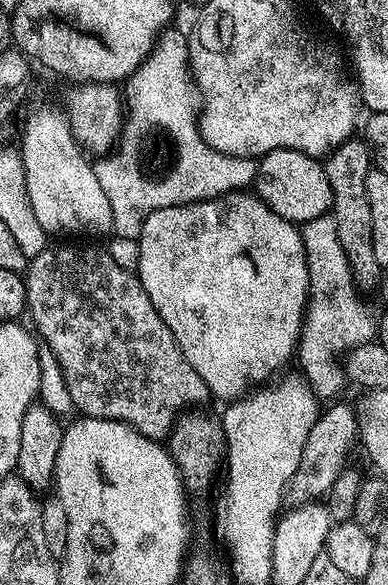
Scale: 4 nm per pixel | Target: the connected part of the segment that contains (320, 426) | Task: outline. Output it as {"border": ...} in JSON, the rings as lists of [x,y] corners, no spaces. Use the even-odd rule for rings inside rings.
{"border":[[[341,402],[326,406],[329,408],[326,411],[324,408],[318,414],[315,425],[311,425],[311,433],[307,433],[307,441],[303,445],[303,457],[299,457],[299,469],[295,469],[287,488],[287,499],[291,501],[290,504],[300,505],[328,496],[331,485],[335,485],[335,477],[339,477],[339,473],[345,470],[345,458],[348,457],[353,443],[355,447],[359,436],[356,410]]]}

